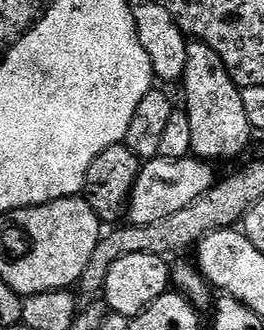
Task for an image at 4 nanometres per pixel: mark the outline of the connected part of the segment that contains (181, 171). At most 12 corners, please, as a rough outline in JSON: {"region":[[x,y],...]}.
{"region":[[204,159],[142,162],[128,222],[152,225],[211,190]]}

